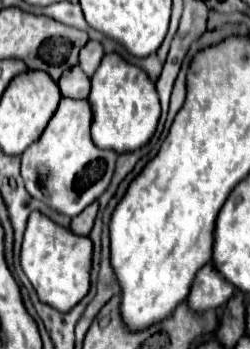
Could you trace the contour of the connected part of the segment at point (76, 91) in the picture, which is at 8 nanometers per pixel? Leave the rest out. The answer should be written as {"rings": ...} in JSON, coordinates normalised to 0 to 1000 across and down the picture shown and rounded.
{"rings":[[[292,189],[292,195],[260,201],[252,218],[236,223],[236,252],[244,252],[252,275],[332,287],[356,275],[364,229],[332,212],[332,201],[316,201],[316,189]]]}

